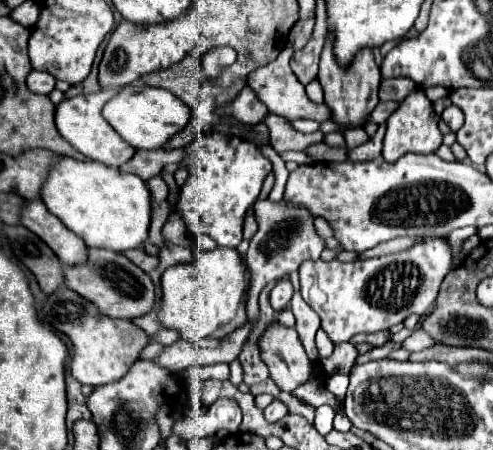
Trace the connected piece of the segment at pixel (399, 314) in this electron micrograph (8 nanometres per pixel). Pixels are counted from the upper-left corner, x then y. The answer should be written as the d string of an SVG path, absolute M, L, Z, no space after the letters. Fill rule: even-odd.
M424 238L414 244L410 250L380 256L364 262L302 262L300 266L300 292L304 292L306 304L320 316L322 330L330 336L334 344L348 342L356 334L372 334L380 330L388 330L394 324L404 322L410 314L422 316L436 300L440 292L440 284L444 276L454 268L452 246L446 238ZM412 266L420 274L420 282L412 282Z

